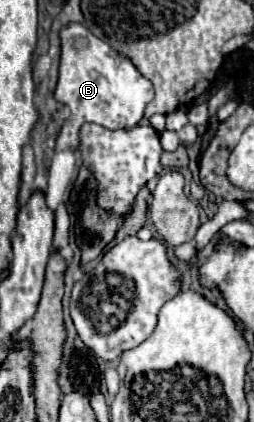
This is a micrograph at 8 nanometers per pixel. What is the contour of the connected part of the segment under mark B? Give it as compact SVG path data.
M69 23L61 27L61 65L55 99L69 105L71 117L65 121L57 137L57 149L75 147L83 123L97 123L105 129L135 127L145 113L147 103L153 99L153 85L145 79L131 61L119 57L105 41L97 39L87 27Z

